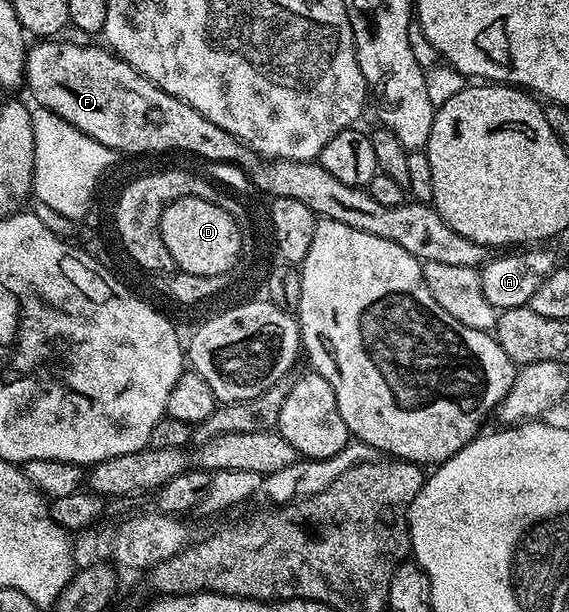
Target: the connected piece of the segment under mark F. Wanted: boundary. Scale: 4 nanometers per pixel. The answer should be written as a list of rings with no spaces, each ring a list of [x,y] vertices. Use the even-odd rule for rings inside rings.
[[[42,38],[37,42],[29,45],[26,54],[26,78],[25,87],[30,87],[30,92],[34,95],[34,104],[39,108],[46,108],[52,114],[56,114],[60,118],[64,118],[64,122],[68,122],[72,126],[76,126],[76,130],[80,130],[84,134],[88,134],[88,138],[92,138],[96,142],[100,142],[104,146],[108,146],[110,151],[115,154],[121,152],[131,152],[134,156],[142,156],[145,152],[164,152],[163,154],[181,154],[186,149],[193,149],[194,153],[204,158],[219,160],[221,163],[230,163],[238,165],[251,182],[258,188],[259,193],[270,197],[283,196],[284,198],[296,198],[296,202],[304,202],[304,206],[308,206],[314,211],[314,215],[319,218],[335,220],[336,222],[344,222],[344,226],[352,226],[356,230],[364,230],[368,234],[376,234],[376,238],[388,238],[388,242],[396,242],[396,246],[400,246],[400,250],[408,250],[408,254],[412,254],[419,262],[448,262],[448,266],[468,266],[469,268],[481,269],[487,260],[491,259],[491,249],[485,248],[480,242],[472,242],[472,238],[464,238],[464,234],[456,234],[456,230],[452,230],[452,226],[448,226],[448,222],[444,222],[444,218],[440,218],[440,214],[433,206],[426,202],[407,202],[400,206],[384,206],[381,202],[376,202],[376,198],[370,196],[369,191],[364,188],[353,188],[340,182],[340,178],[332,178],[332,174],[328,174],[328,170],[324,170],[324,166],[313,160],[268,160],[253,152],[251,148],[242,140],[238,140],[232,134],[228,134],[228,130],[220,130],[220,126],[216,126],[216,122],[212,122],[208,118],[204,118],[204,114],[200,114],[200,110],[196,110],[192,106],[188,106],[188,102],[184,102],[180,98],[176,98],[172,94],[168,94],[164,90],[160,90],[160,86],[156,86],[148,78],[144,78],[144,74],[140,74],[128,62],[124,62],[120,57],[115,56],[109,47],[101,46],[97,48],[94,44],[73,44],[70,40],[62,40],[66,38]]]

